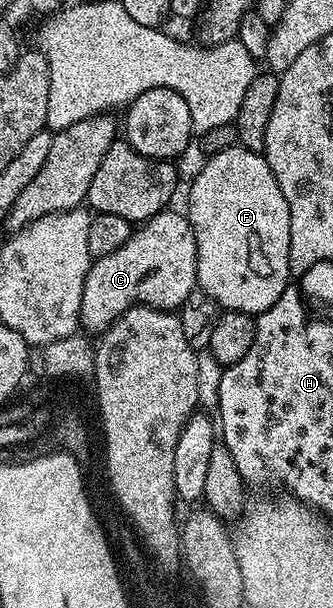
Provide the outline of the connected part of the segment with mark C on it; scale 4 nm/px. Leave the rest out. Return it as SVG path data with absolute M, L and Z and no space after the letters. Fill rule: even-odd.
M172 209L159 210L153 218L133 229L130 240L126 240L122 248L110 252L110 256L102 256L93 261L88 269L86 284L82 288L80 326L83 329L96 330L95 332L109 330L114 320L121 318L131 306L152 306L156 310L179 311L183 302L197 289L198 244L194 240L194 228L187 213L180 211L179 214Z

